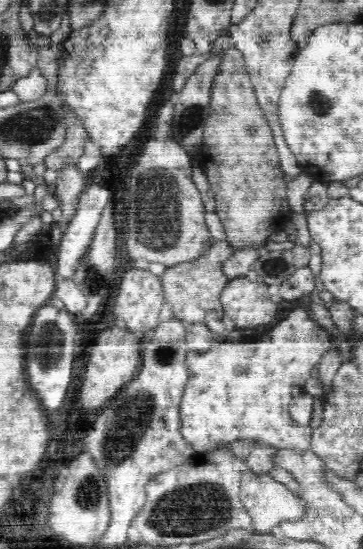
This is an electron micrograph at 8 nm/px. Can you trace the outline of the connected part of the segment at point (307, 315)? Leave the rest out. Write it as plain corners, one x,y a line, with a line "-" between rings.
304,306
290,307
284,314
284,318
278,321
271,330
268,330
264,336
256,338
254,342
252,340
221,340
222,344
216,343
210,350
200,352
189,356
186,359
186,364
189,372
189,381
185,386
183,394
183,401
180,407
180,416
182,421
181,431
185,439
192,445
194,452
202,453
206,451
216,451
222,445
228,445
231,442
237,440
250,440
256,444
271,446
275,448
302,448
310,449
310,438
312,434
311,427
305,427
297,425
291,417
291,414
287,411
289,404
294,398
303,393
306,381
312,376
312,368
316,366
321,358
322,354
328,350
332,337
330,334
322,328
317,321
312,317
310,309
304,308

